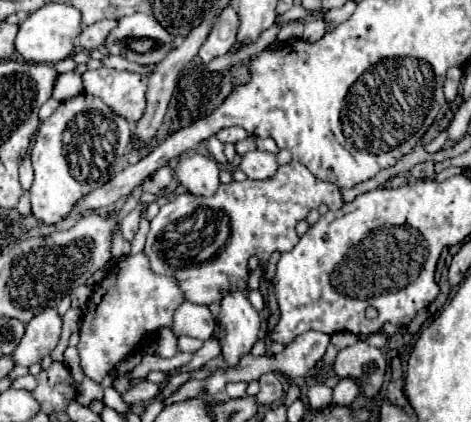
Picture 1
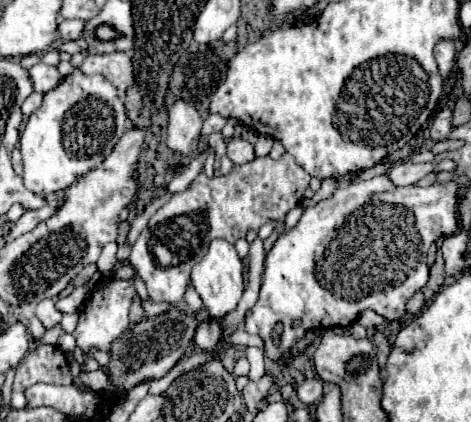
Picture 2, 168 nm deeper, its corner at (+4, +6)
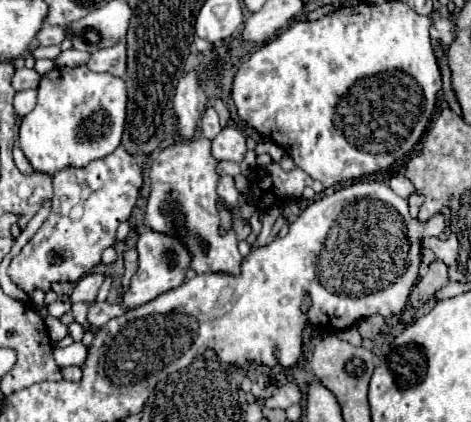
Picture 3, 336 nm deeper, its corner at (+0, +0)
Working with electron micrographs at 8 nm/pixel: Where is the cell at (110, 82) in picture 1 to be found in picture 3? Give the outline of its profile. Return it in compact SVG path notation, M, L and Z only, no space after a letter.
M118 42L108 50L92 52L88 60L88 68L92 72L110 72L114 76L126 74L126 42Z

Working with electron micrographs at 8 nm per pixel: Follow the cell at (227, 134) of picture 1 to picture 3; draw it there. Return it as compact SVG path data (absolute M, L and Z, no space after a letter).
M212 106L206 108L204 114L202 114L202 120L200 120L200 134L202 134L204 138L208 138L208 140L214 140L220 130L222 130L222 126L220 126L220 122L218 122L216 110L214 110Z

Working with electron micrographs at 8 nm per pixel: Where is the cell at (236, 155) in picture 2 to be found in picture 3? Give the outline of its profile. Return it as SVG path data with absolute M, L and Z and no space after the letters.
M229 124L212 140L212 156L218 160L242 162L246 154L246 136L235 125Z

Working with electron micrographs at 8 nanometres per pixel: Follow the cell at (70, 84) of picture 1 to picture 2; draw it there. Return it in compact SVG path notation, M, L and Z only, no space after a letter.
M36 64L30 68L30 78L34 82L34 90L36 92L50 92L52 88L56 88L56 84L60 84L60 80L64 80L58 72L58 68L48 66L48 64Z

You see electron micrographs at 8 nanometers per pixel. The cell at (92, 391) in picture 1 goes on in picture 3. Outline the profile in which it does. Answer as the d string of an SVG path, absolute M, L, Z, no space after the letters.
M46 314L44 322L46 322L46 326L48 326L48 332L50 332L52 340L62 340L64 336L68 336L68 328L66 328L58 318L54 318L54 316Z

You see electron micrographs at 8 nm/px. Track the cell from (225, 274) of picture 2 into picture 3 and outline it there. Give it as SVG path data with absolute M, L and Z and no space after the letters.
M196 136L178 140L164 148L150 168L150 196L146 204L146 224L168 236L180 236L188 248L196 274L228 272L238 274L242 256L238 252L236 232L232 230L232 212L216 192L220 174L216 172L218 160L210 154L210 140Z

